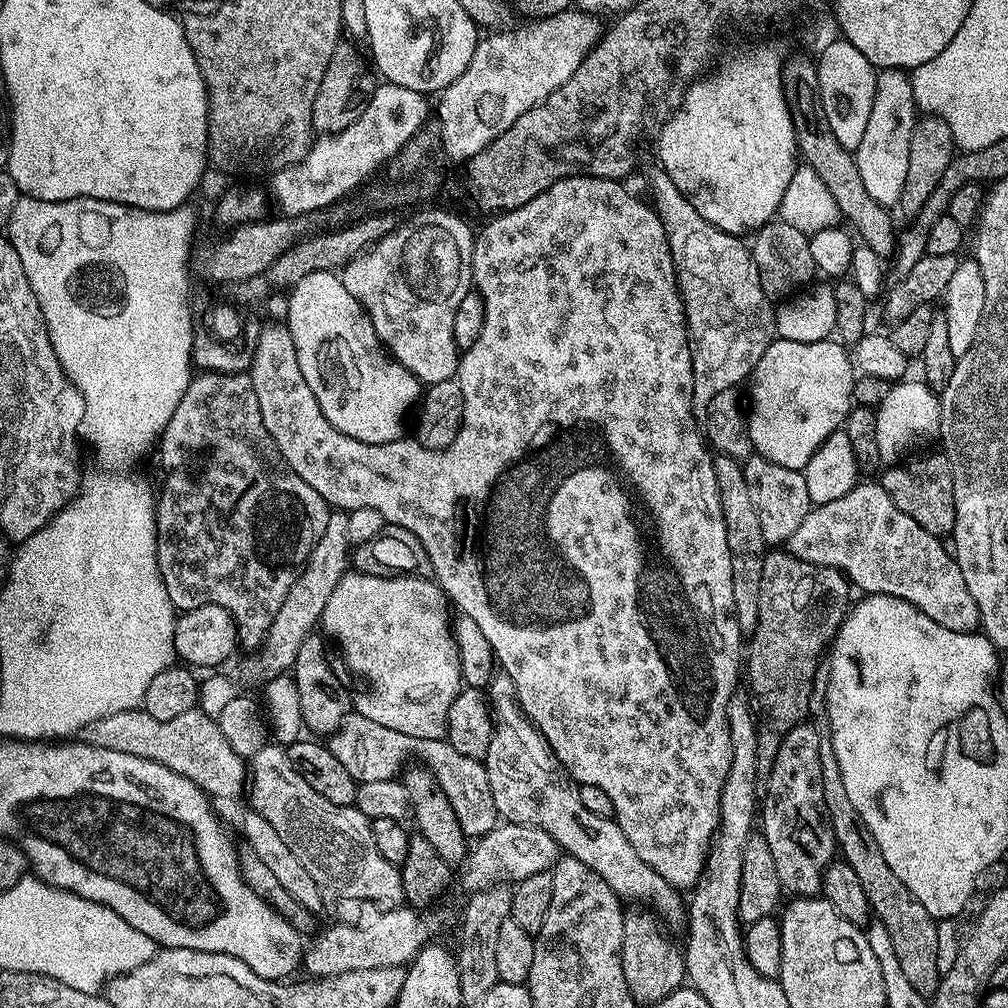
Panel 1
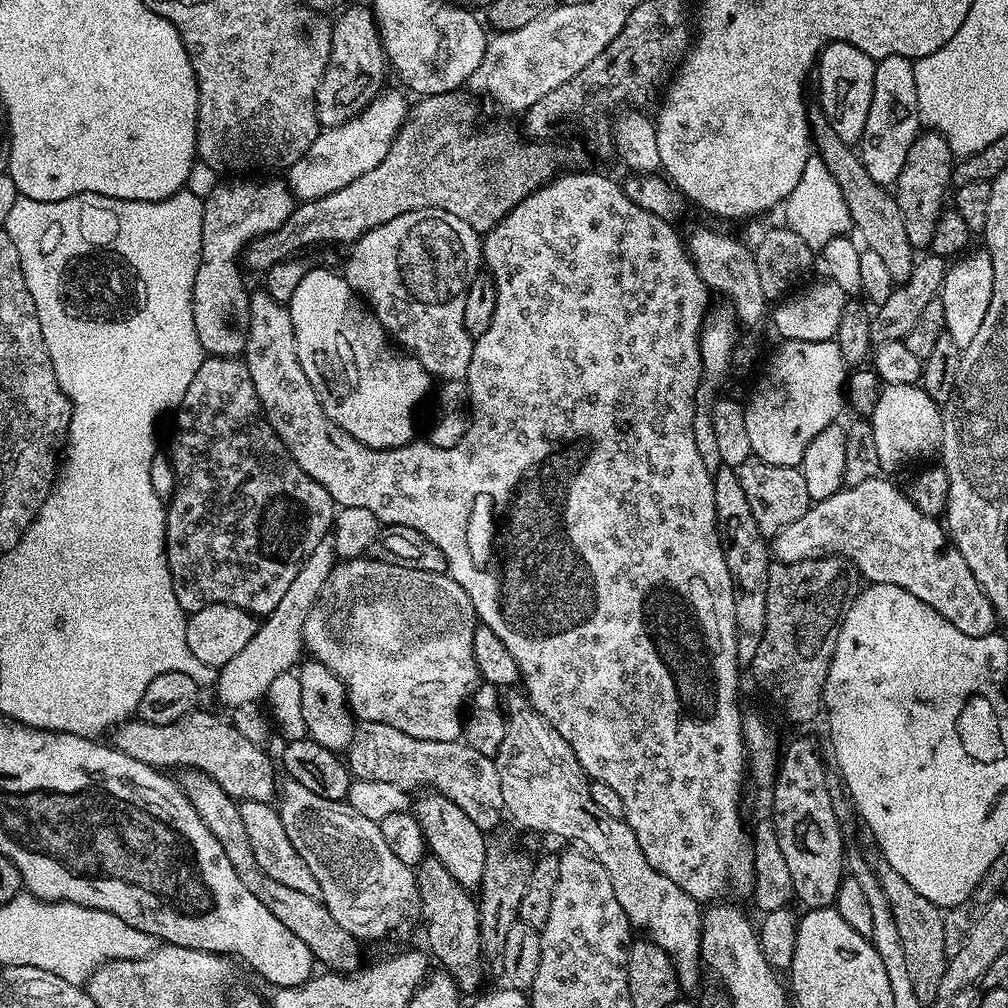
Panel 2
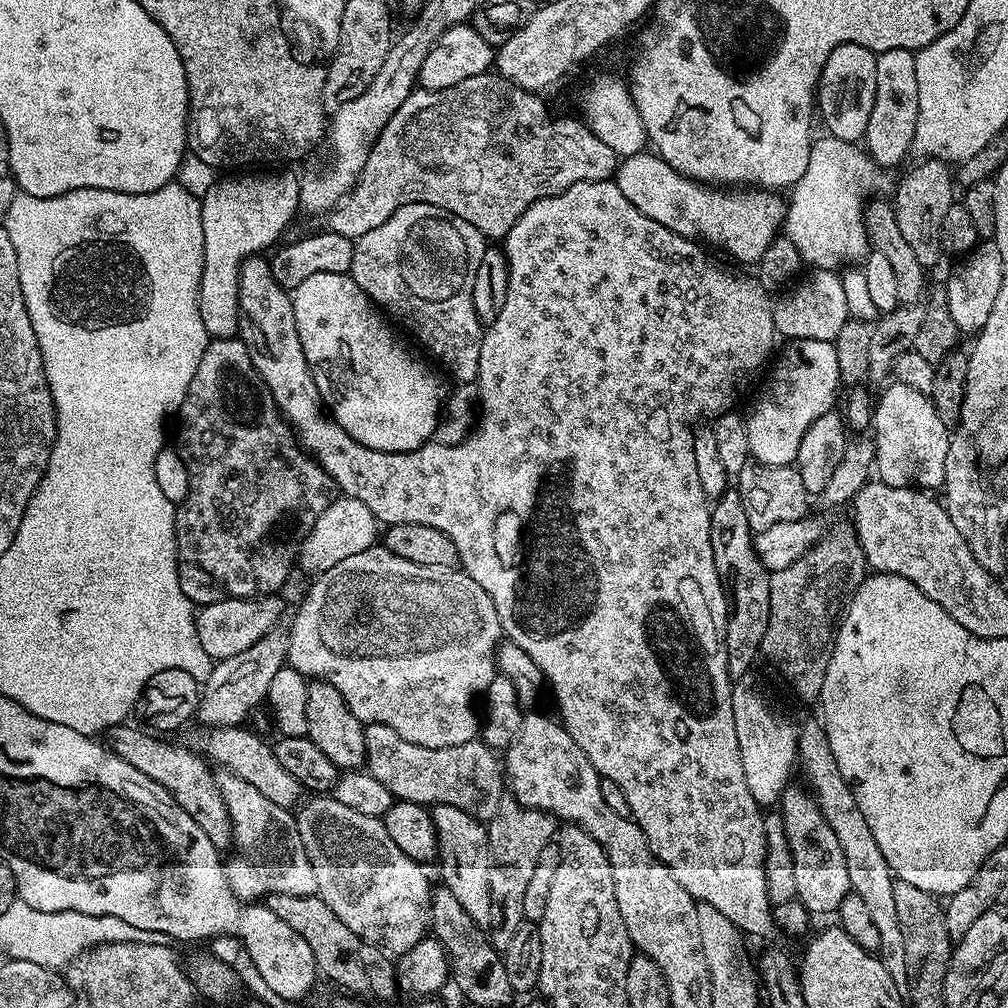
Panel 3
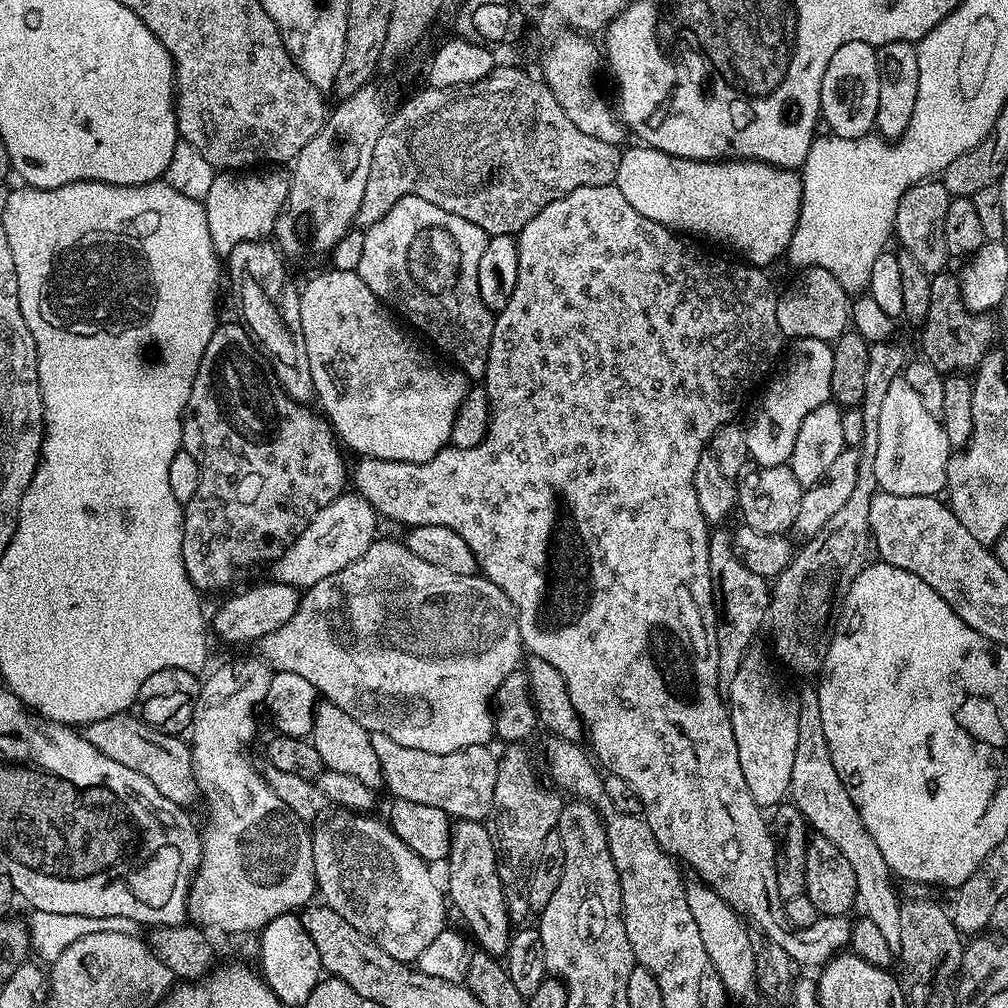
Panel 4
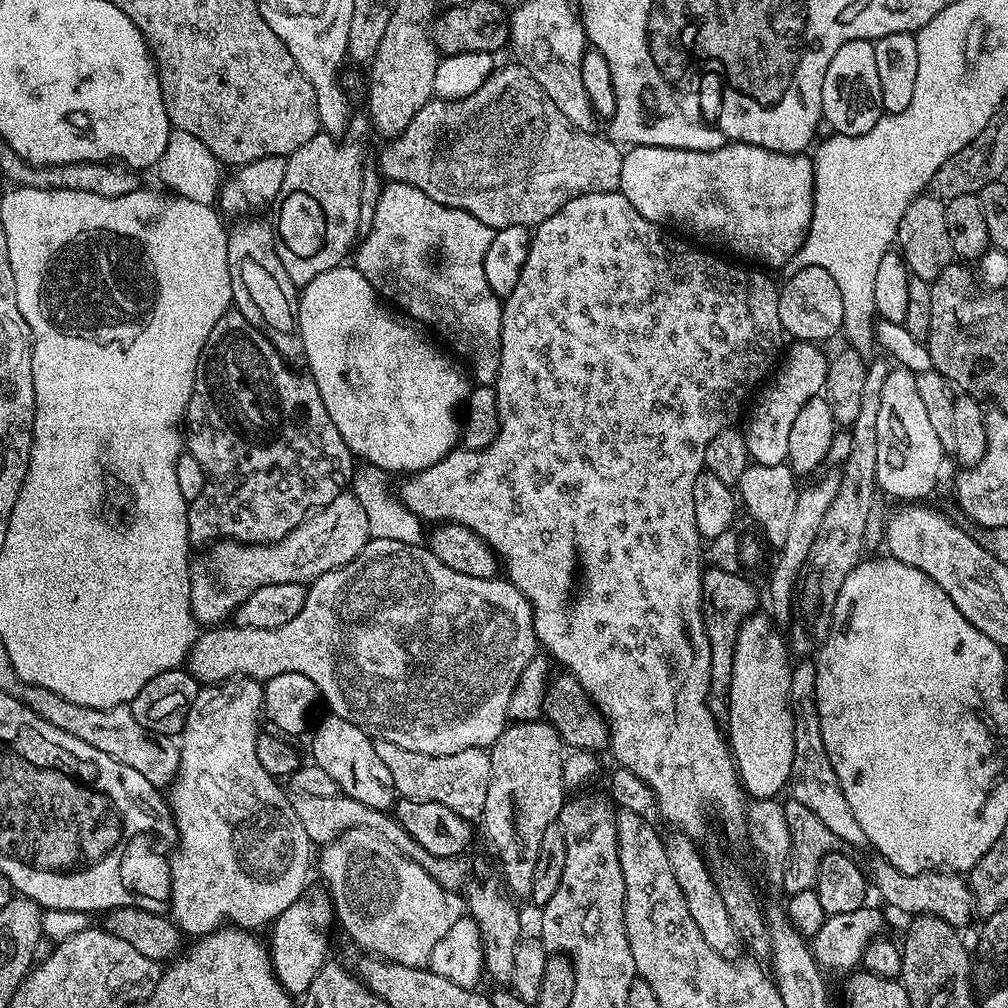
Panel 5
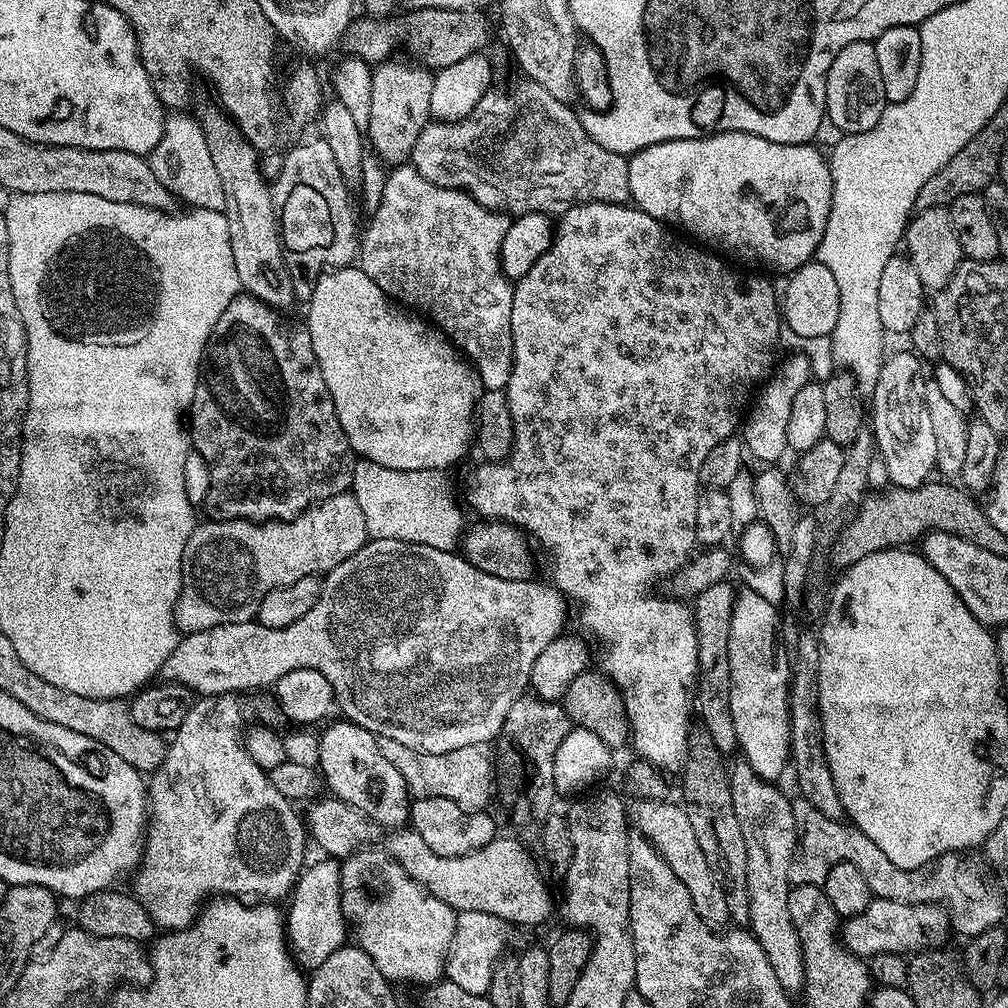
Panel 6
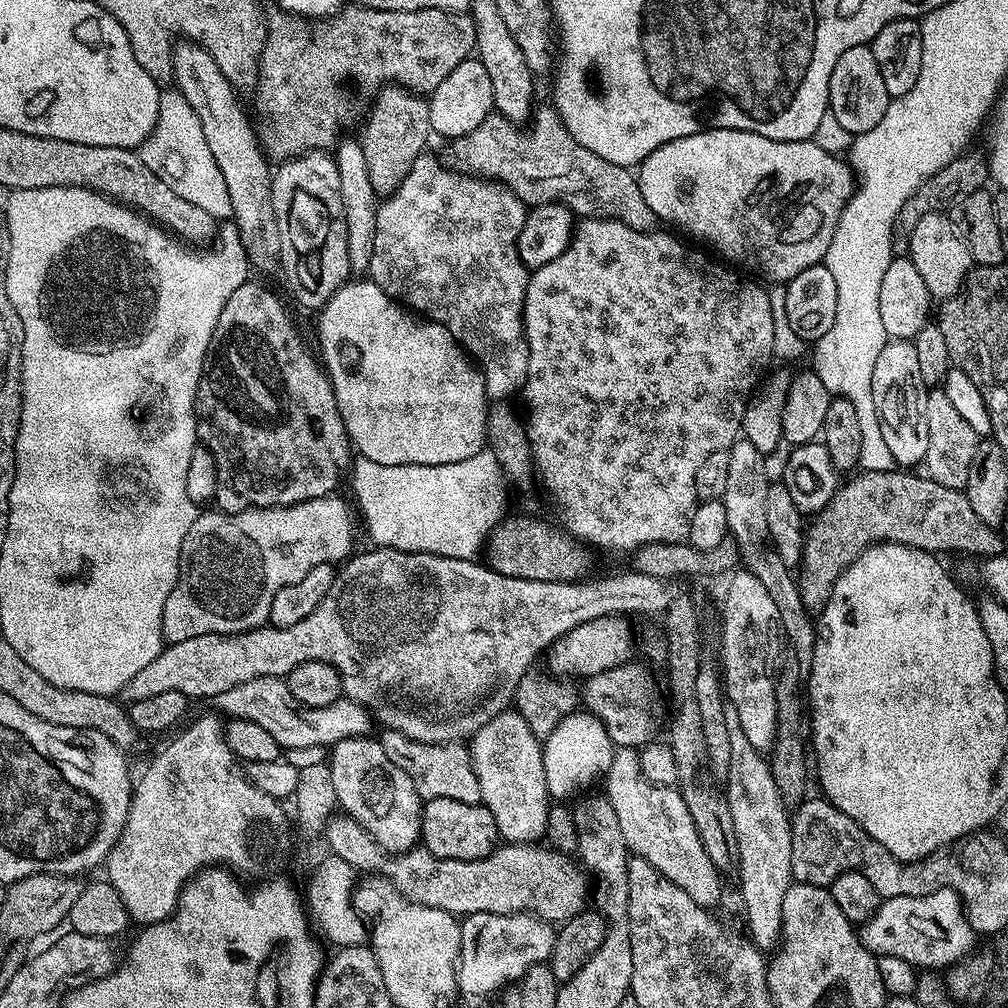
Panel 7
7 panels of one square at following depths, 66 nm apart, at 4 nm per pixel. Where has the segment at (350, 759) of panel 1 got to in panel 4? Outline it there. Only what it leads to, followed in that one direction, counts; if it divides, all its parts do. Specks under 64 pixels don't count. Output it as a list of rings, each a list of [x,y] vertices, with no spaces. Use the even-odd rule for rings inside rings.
[[[372,733],[374,754],[378,754],[378,766],[384,775],[383,787],[389,788],[397,800],[406,802],[423,802],[425,806],[438,806],[448,817],[456,820],[487,821],[493,815],[494,782],[498,778],[496,765],[497,753],[491,752],[491,747],[479,744],[466,746],[466,750],[454,750],[454,754],[426,754],[426,750],[410,750],[410,746],[398,746],[394,738],[386,738],[386,734]]]

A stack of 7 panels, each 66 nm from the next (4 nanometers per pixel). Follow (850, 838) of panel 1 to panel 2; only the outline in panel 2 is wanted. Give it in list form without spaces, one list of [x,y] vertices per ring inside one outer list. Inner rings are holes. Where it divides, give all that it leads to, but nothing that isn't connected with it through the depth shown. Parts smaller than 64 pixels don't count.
[[[883,858],[871,861],[870,867],[876,874],[882,894],[890,906],[890,914],[894,916],[894,926],[898,926],[898,938],[902,938],[902,950],[906,953],[906,967],[910,973],[910,983],[918,993],[918,1002],[931,1006],[934,998],[938,998],[938,986],[942,986],[942,974],[950,959],[944,949],[945,913],[930,898],[922,898],[894,866],[890,866]]]

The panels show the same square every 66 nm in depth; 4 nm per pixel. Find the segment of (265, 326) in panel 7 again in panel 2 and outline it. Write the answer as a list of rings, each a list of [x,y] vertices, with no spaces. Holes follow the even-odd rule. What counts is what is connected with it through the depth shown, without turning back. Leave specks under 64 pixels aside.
[[[208,356],[202,366],[198,366],[198,374],[194,374],[194,382],[190,382],[190,390],[182,398],[179,408],[175,409],[176,425],[172,428],[172,441],[168,444],[166,455],[172,462],[172,469],[176,475],[176,489],[172,499],[167,501],[166,511],[166,551],[168,553],[168,569],[174,586],[174,598],[184,607],[185,613],[197,612],[207,604],[233,604],[242,610],[252,613],[257,618],[269,616],[282,602],[290,582],[294,582],[302,562],[331,533],[333,523],[338,511],[337,505],[333,504],[330,494],[310,478],[294,462],[294,458],[286,450],[286,446],[274,434],[274,430],[267,422],[262,422],[260,399],[258,390],[254,390],[254,382],[250,378],[250,370],[244,365],[243,359],[234,356]]]

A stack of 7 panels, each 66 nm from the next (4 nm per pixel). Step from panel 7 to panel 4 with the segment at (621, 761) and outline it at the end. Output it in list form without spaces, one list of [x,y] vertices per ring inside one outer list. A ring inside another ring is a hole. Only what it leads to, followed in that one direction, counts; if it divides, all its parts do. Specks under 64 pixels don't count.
[[[694,880],[686,886],[687,902],[690,914],[697,923],[698,934],[701,935],[702,944],[706,954],[710,954],[710,962],[724,984],[724,991],[729,997],[744,1000],[748,995],[757,991],[754,968],[753,947],[750,945],[749,929],[743,924],[742,918],[733,908],[721,898],[708,884]]]

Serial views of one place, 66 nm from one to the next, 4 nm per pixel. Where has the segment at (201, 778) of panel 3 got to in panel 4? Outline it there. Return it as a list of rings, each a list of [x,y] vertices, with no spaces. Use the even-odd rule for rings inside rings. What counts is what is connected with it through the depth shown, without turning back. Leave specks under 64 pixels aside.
[[[119,712],[110,718],[98,718],[96,722],[83,725],[82,734],[94,750],[106,754],[106,758],[114,758],[121,766],[135,770],[147,778],[154,787],[185,810],[191,809],[191,804],[198,800],[196,787],[196,771],[192,765],[192,749],[187,739],[179,735],[171,736],[151,728],[140,720],[139,715]]]

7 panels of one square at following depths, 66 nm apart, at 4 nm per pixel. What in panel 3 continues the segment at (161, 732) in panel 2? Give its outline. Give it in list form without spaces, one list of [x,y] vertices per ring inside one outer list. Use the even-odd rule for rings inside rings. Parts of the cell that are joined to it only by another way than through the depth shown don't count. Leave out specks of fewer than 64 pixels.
[[[237,726],[234,728],[212,728],[209,736],[204,740],[203,751],[209,761],[217,760],[221,769],[227,770],[232,775],[250,782],[254,790],[262,790],[270,802],[278,806],[292,810],[301,803],[302,787],[294,775],[282,768],[281,763],[275,757],[275,750],[271,743],[264,741],[262,737],[247,732],[247,727]]]

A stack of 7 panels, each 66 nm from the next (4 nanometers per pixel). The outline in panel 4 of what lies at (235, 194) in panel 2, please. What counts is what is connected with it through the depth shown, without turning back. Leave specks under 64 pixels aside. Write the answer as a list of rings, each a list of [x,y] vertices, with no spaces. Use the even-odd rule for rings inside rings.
[[[284,170],[217,171],[214,183],[202,198],[217,256],[226,258],[242,242],[263,240],[273,235],[275,220],[287,202],[289,177]]]

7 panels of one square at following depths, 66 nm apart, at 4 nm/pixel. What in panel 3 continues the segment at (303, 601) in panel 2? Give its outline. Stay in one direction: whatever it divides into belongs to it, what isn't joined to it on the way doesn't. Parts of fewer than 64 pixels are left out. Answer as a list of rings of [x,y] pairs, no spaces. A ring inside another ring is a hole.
[[[273,630],[270,634],[258,638],[258,642],[250,646],[250,650],[242,650],[242,654],[215,661],[210,678],[200,693],[198,720],[212,728],[234,728],[243,725],[244,719],[259,704],[261,707],[265,703],[270,681],[280,668],[285,667],[287,659],[288,637],[283,631]]]

